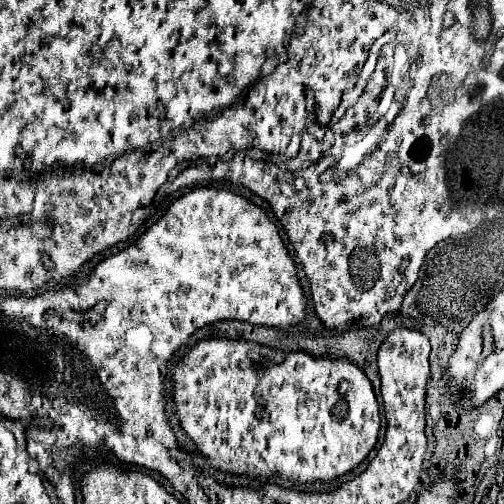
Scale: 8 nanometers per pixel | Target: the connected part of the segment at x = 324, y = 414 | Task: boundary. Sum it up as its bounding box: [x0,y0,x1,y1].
[173,338,379,484]

